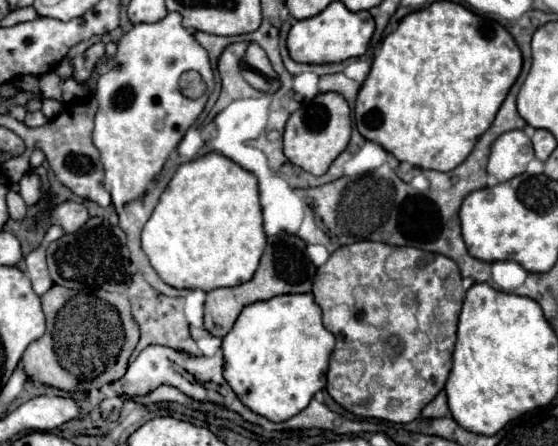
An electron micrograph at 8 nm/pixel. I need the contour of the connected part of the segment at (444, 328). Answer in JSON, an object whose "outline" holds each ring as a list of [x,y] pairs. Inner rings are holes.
{"outline":[[[359,241],[353,245],[343,245],[339,247],[325,265],[317,269],[315,283],[313,283],[313,297],[315,303],[323,309],[323,325],[335,335],[337,345],[331,353],[329,359],[329,373],[327,373],[327,393],[333,397],[335,403],[339,403],[343,409],[353,413],[359,419],[383,419],[391,423],[411,423],[415,421],[423,407],[435,399],[435,395],[443,389],[447,375],[451,371],[451,355],[453,355],[453,345],[455,345],[455,333],[457,333],[457,323],[459,323],[459,313],[463,307],[465,299],[465,289],[461,287],[461,275],[459,267],[455,261],[451,261],[445,255],[439,253],[427,253],[417,247],[393,247],[385,243],[375,243],[375,241]]]}

